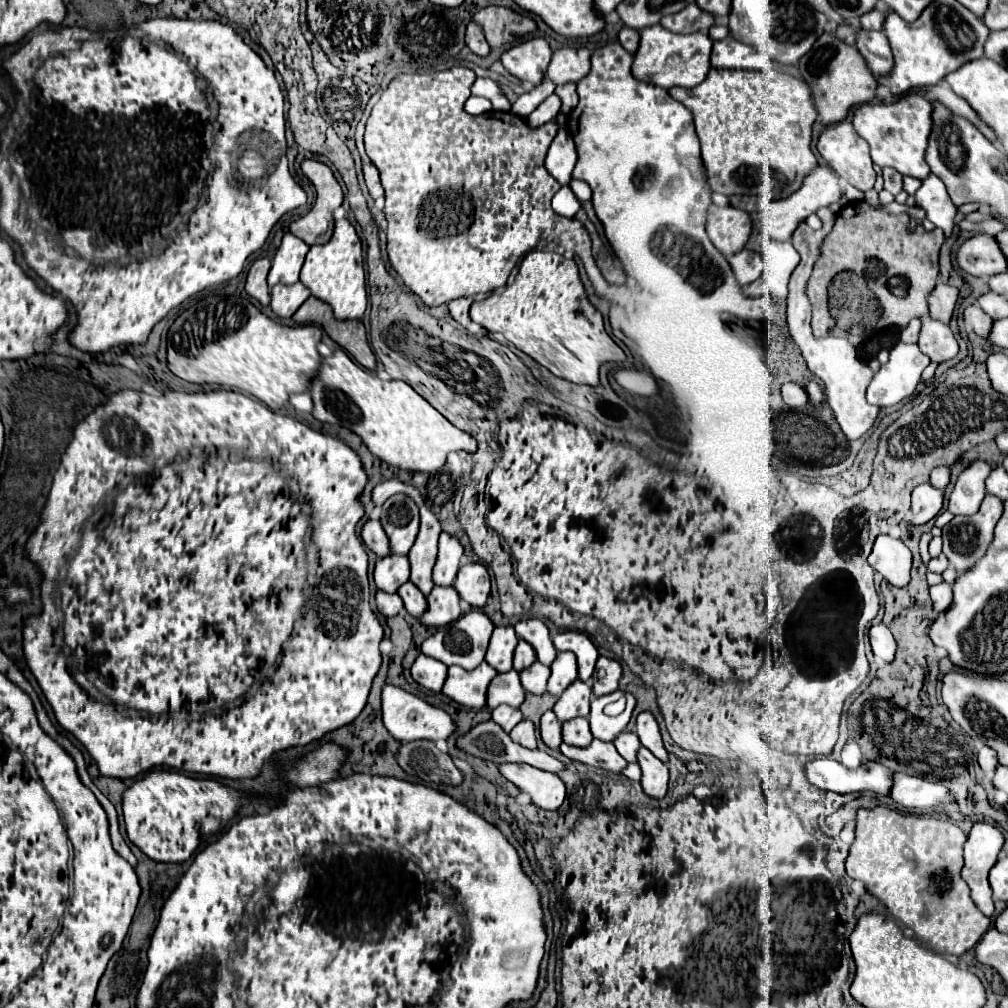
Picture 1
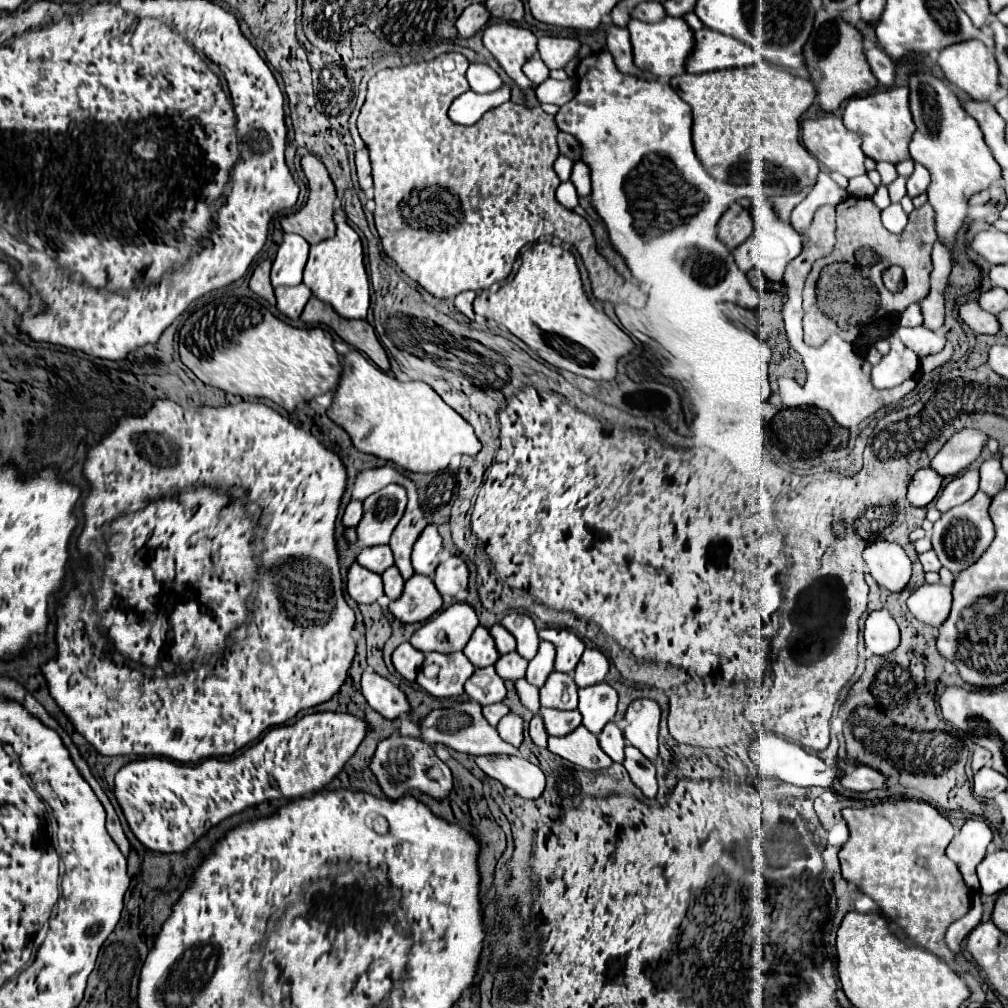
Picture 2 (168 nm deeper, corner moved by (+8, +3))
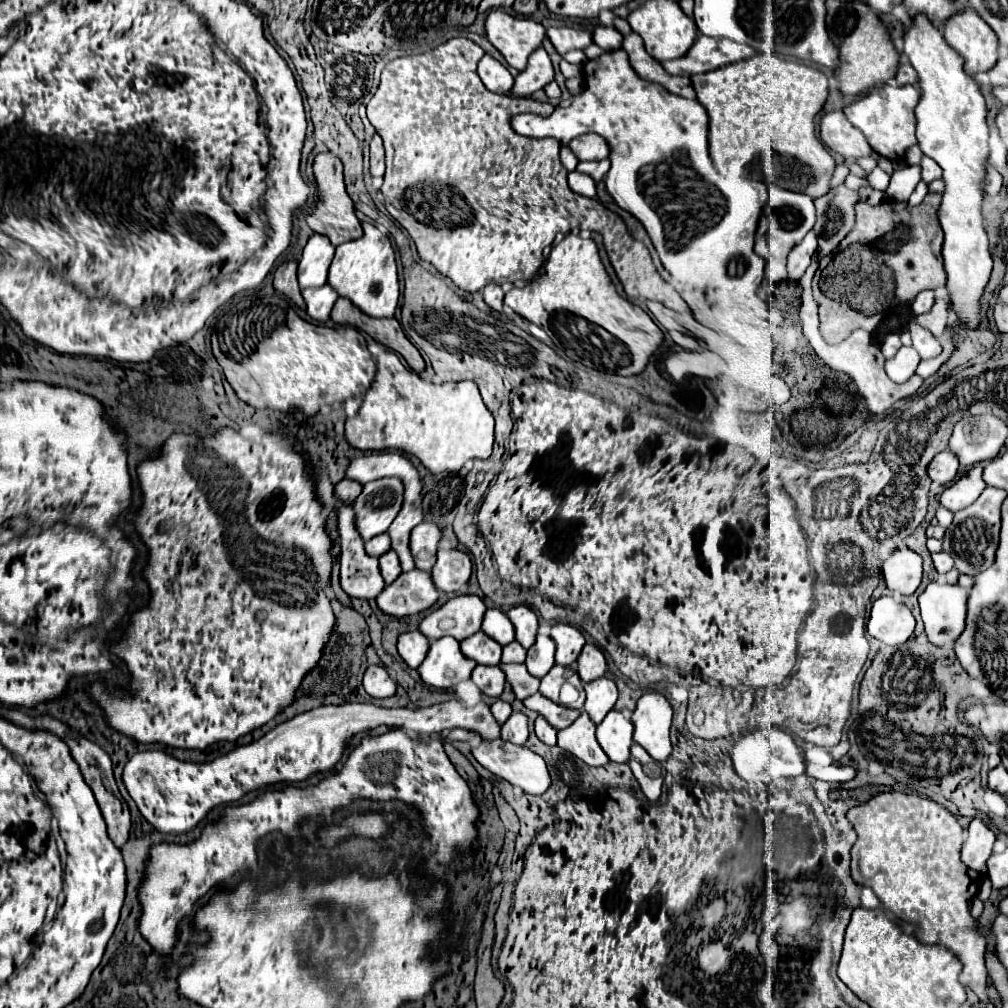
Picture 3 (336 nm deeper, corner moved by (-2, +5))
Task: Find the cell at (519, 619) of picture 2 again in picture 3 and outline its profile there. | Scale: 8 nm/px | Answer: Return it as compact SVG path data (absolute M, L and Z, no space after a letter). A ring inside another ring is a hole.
M516 605L508 611L508 619L512 621L514 629L516 629L516 641L530 649L536 643L536 635L538 635L538 617L536 613L526 607L526 605Z

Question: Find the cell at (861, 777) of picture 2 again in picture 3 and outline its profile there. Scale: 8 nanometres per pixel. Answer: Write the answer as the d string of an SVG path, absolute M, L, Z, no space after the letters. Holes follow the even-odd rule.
M808 763L808 765L810 765L810 777L814 779L822 779L830 783L846 783L856 777L856 769L850 765L840 765L840 763L834 763L830 767L820 767L816 763Z

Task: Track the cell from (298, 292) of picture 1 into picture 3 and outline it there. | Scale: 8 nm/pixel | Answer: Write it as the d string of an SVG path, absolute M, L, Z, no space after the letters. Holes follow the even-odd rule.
M330 285L302 289L302 297L306 303L306 313L316 321L328 321L330 309L338 299L338 293Z

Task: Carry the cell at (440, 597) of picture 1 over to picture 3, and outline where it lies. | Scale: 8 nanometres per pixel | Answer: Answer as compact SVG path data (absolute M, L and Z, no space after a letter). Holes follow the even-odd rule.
M428 571L402 573L394 585L388 585L384 593L376 597L378 607L394 617L416 615L430 609L438 601L438 589Z

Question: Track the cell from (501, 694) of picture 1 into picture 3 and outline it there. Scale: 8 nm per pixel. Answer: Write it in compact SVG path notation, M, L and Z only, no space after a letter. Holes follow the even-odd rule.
M478 665L474 671L472 671L472 681L480 687L480 691L488 697L500 697L502 691L504 691L504 685L506 685L506 675L504 671L496 665L496 667L484 667L484 665Z

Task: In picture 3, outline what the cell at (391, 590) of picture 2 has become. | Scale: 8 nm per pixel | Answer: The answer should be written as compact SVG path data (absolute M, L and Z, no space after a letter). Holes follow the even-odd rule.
M394 551L382 555L382 557L380 557L380 569L382 569L382 577L384 577L386 585L394 583L394 581L400 577L400 573L402 573L402 567L400 567L400 561L398 561L398 555L396 555Z

